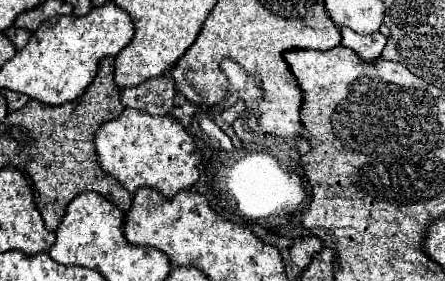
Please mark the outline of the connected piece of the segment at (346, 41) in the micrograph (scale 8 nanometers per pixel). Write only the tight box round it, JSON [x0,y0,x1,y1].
[341,27,387,61]

